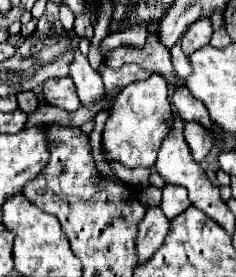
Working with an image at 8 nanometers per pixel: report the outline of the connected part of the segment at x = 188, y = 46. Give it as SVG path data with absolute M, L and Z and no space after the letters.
M201 17L197 19L193 25L187 27L187 31L183 33L181 37L181 47L187 55L195 53L197 49L205 47L211 39L211 33L213 33L213 27L211 27L211 21L207 17Z

